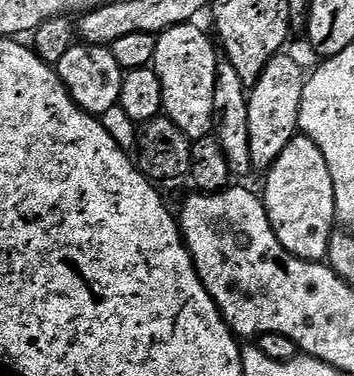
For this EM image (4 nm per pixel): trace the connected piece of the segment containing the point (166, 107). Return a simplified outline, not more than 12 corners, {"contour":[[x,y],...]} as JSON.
{"contour":[[197,23],[157,33],[162,111],[211,135],[219,55]]}

